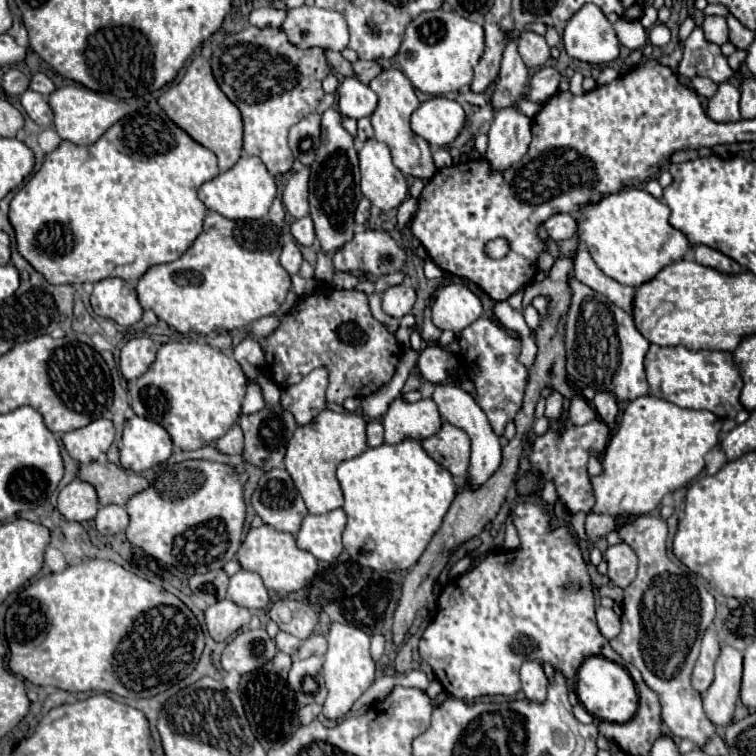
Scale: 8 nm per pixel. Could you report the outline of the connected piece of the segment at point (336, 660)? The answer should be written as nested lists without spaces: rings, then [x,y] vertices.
[[[332,623],[328,633],[328,651],[324,655],[324,679],[328,689],[328,697],[324,701],[324,715],[328,719],[344,717],[360,699],[360,695],[374,683],[374,673],[376,665],[370,657],[370,637],[354,625]]]

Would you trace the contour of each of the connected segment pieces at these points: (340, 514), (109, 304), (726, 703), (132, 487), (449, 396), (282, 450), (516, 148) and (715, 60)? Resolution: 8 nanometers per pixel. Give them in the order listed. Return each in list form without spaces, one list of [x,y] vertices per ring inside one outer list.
[[[334,509],[324,515],[308,515],[296,535],[296,543],[320,561],[334,561],[344,549],[342,533],[346,521],[344,509]]]
[[[118,277],[98,281],[94,285],[90,305],[96,315],[108,317],[122,327],[130,327],[142,319],[142,307],[138,303],[134,283]]]
[[[722,647],[716,661],[714,683],[704,693],[704,713],[714,725],[730,725],[742,683],[742,653],[732,647]]]
[[[100,461],[82,465],[78,477],[94,485],[100,505],[114,503],[124,507],[132,495],[144,491],[150,485],[142,475],[126,471],[114,463],[100,463]]]
[[[438,385],[436,391],[434,391],[434,395],[432,395],[432,399],[438,405],[440,415],[448,423],[452,423],[454,427],[462,429],[470,437],[472,449],[470,449],[470,465],[468,465],[468,479],[466,481],[468,481],[470,489],[478,489],[500,467],[502,449],[500,449],[500,443],[498,443],[498,437],[492,433],[492,427],[488,425],[488,419],[484,417],[484,411],[476,405],[476,401],[472,401],[472,395],[466,393],[464,389],[452,387],[452,385]]]
[[[278,403],[272,409],[242,415],[240,427],[246,439],[244,459],[268,471],[284,461],[288,441],[292,439],[298,423],[294,415]]]
[[[504,107],[496,111],[496,117],[488,131],[488,151],[486,161],[492,169],[508,169],[508,165],[520,161],[530,145],[530,125],[522,111],[516,107]]]
[[[696,25],[690,37],[684,41],[684,55],[678,65],[678,73],[688,79],[696,75],[710,77],[714,83],[724,83],[734,75],[720,47],[706,41],[700,25]]]

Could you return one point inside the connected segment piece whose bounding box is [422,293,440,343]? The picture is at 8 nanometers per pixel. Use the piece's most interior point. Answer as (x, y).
(430, 333)

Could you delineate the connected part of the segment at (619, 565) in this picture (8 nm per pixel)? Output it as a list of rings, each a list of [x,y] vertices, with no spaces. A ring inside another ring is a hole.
[[[626,543],[610,545],[606,551],[606,561],[608,561],[608,577],[614,585],[624,589],[634,581],[638,557]]]

